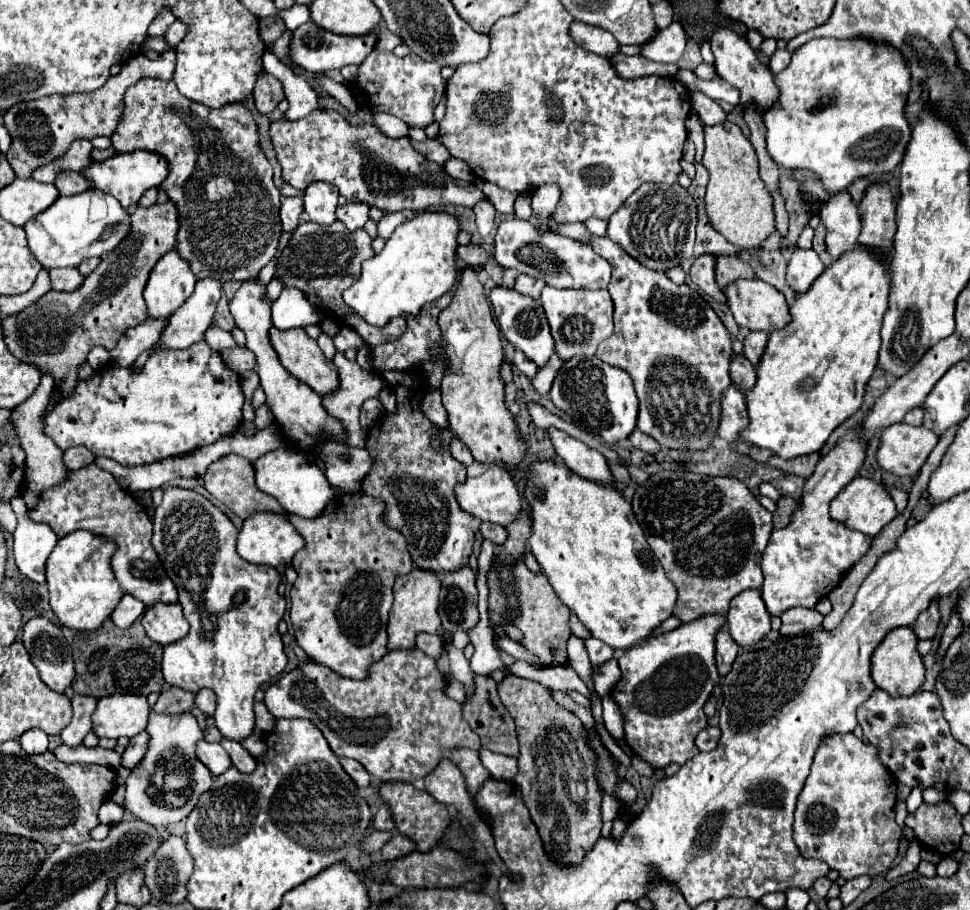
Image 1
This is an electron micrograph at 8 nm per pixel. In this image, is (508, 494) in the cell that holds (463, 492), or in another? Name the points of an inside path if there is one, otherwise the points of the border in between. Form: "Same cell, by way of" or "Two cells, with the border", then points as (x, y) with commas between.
Same cell, by way of (508, 490)

